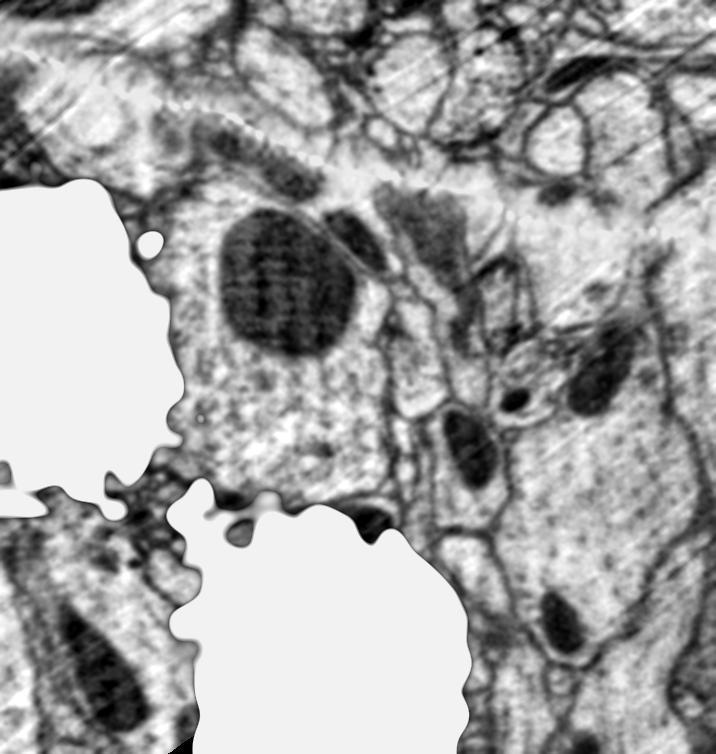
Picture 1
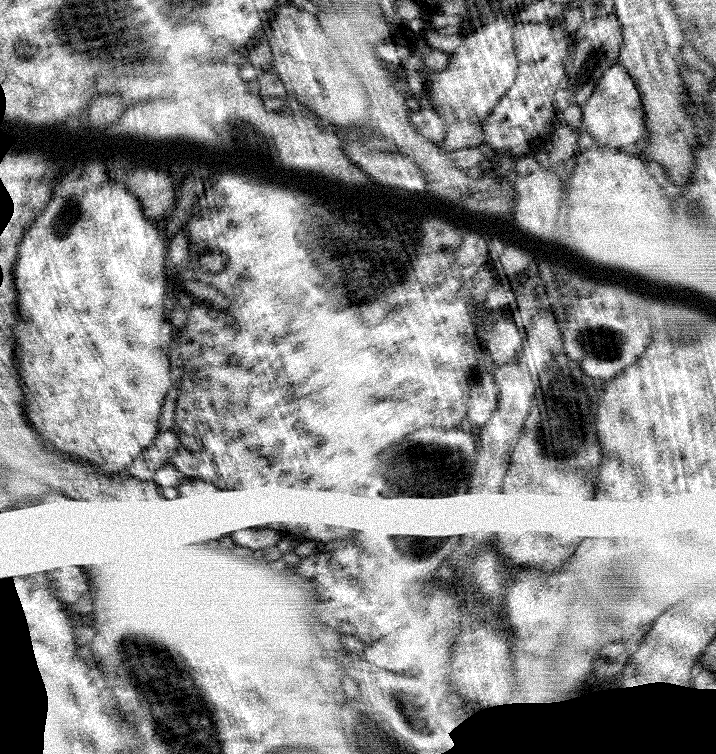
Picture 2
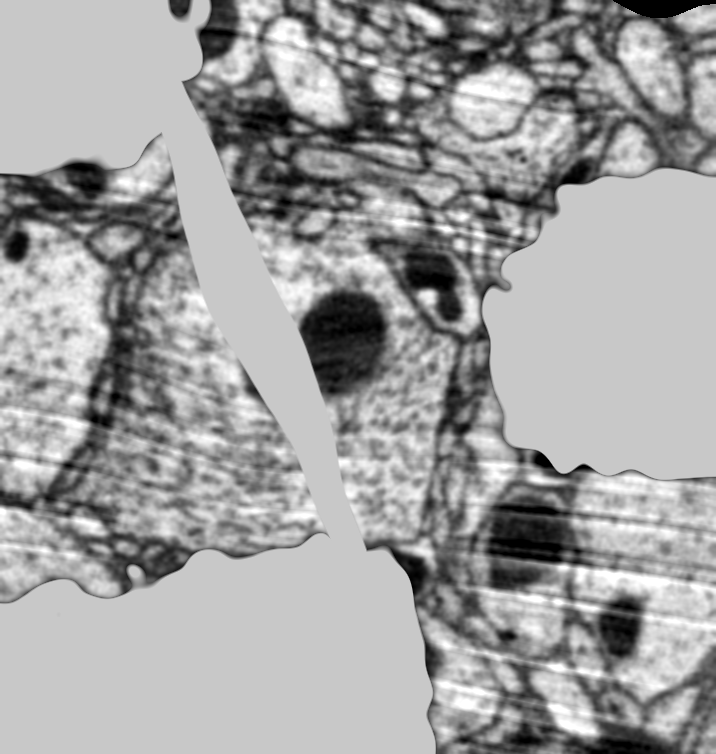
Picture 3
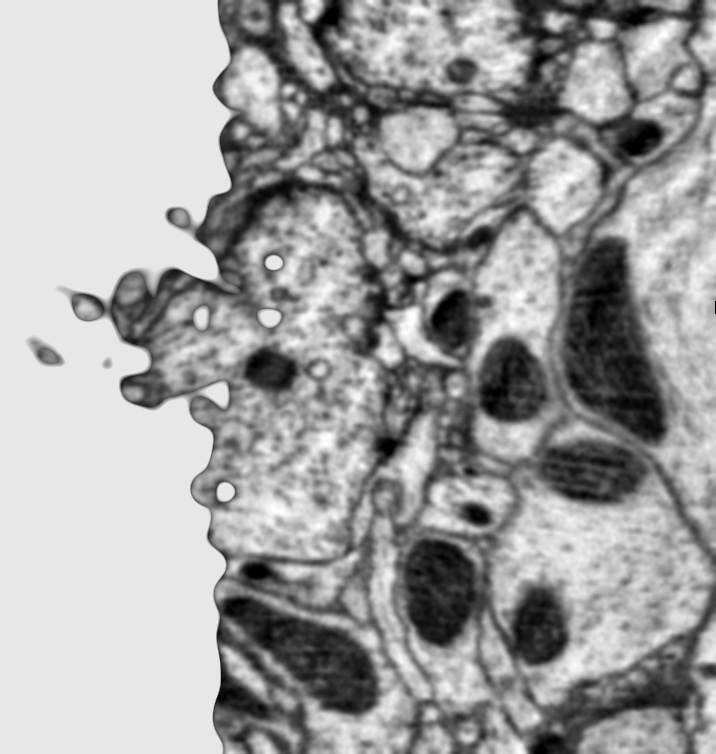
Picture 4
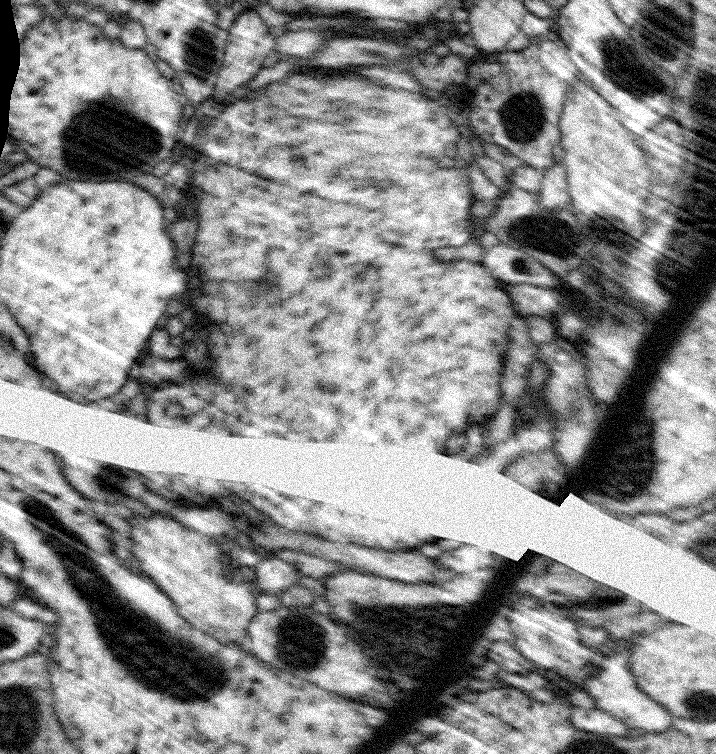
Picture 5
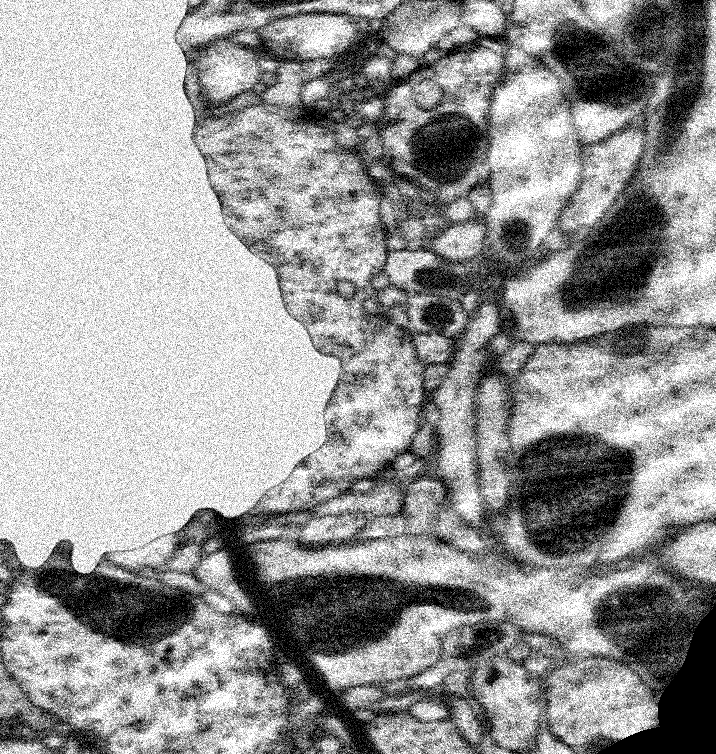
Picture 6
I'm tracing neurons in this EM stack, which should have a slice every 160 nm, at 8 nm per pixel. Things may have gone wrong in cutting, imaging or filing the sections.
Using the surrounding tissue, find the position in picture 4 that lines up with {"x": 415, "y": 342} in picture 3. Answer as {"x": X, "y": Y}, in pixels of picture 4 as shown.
{"x": 340, "y": 382}

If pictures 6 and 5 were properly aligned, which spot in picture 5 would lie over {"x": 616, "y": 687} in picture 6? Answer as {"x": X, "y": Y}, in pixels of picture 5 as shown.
{"x": 699, "y": 648}

